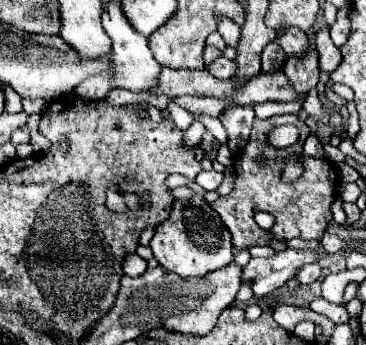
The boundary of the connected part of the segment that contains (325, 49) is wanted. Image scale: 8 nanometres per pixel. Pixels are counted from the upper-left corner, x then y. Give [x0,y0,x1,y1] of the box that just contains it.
[315,30,341,74]

